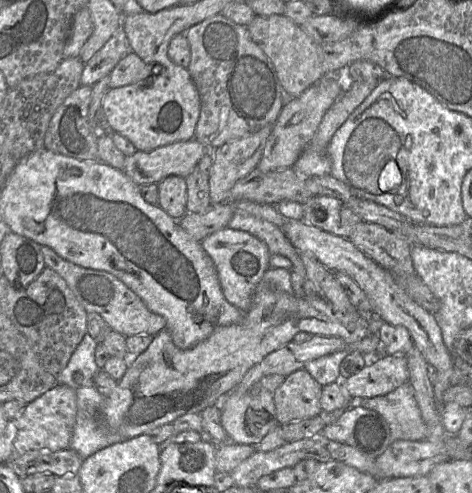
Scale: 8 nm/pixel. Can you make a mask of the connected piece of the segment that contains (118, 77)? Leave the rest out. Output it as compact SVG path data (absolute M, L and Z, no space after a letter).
M129 51L109 73L109 87L134 84L151 76L151 66Z

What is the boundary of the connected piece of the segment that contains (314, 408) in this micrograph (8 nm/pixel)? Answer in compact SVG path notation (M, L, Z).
M304 368L286 377L273 394L278 424L285 425L320 415L322 388Z

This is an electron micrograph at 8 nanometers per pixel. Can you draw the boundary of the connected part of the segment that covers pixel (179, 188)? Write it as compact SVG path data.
M169 175L158 183L158 205L171 217L179 219L187 212L186 179L179 175Z

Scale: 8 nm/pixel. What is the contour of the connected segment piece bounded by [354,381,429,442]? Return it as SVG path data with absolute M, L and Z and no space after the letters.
M409 381L386 395L355 400L355 404L376 411L385 419L391 442L421 441L429 437L429 429L422 419Z

